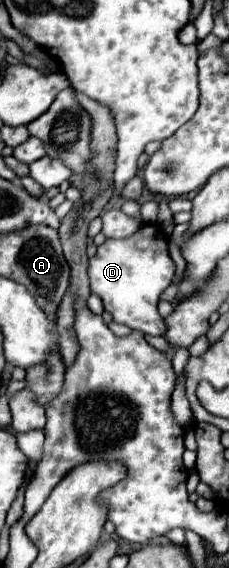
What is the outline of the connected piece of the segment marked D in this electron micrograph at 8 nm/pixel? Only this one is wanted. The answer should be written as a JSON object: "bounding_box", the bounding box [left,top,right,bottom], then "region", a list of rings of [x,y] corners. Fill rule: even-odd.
{"bounding_box":[88,225,176,335],"region":[[[142,225],[142,229],[124,239],[108,239],[104,245],[98,247],[96,255],[88,261],[88,265],[90,289],[102,297],[104,309],[112,313],[114,321],[124,323],[130,329],[138,329],[146,335],[166,335],[166,323],[158,313],[158,299],[160,293],[170,285],[176,265],[168,253],[168,239],[156,225]]]}

